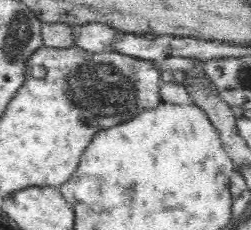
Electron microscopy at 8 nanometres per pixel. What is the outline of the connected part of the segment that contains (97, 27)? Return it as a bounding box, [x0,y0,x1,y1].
[71,23,117,53]

